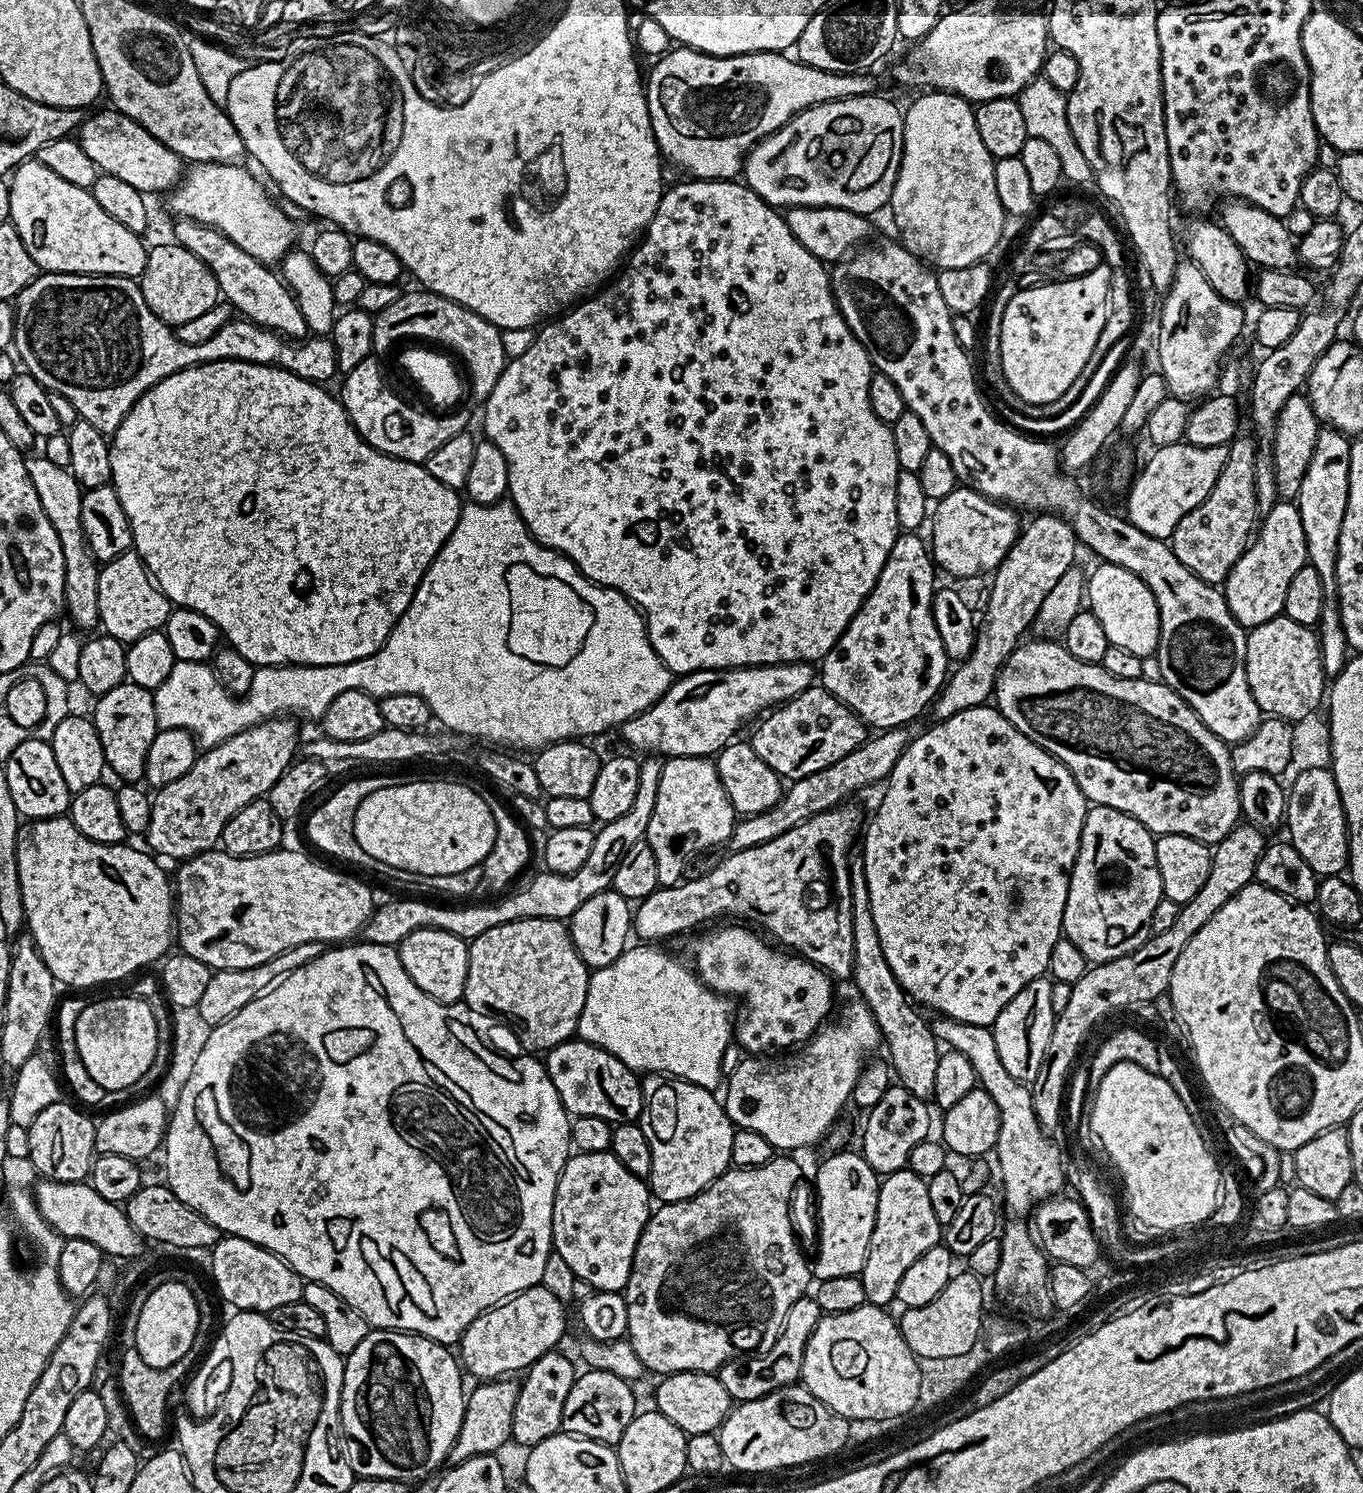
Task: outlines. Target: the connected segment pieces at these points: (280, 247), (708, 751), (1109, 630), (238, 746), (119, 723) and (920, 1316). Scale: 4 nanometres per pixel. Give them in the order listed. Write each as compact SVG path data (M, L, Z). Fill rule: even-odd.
M237 163L230 164L196 164L187 171L179 186L171 193L170 206L175 215L187 220L198 221L200 224L210 225L226 234L242 250L251 257L258 258L264 264L272 266L274 262L283 261L284 257L293 249L295 221L285 214L283 207L274 204L261 184L244 168Z
M808 662L760 664L757 668L706 668L702 672L690 672L673 679L663 696L645 712L639 712L621 724L618 735L630 747L637 748L632 750L644 752L640 754L655 754L660 758L711 757L735 737L732 735L747 720L755 721L765 710L779 706L785 700L793 700L813 684L814 668Z
M1100 562L1097 565L1086 580L1086 604L1094 618L1102 622L1109 645L1143 657L1153 655L1160 637L1160 619L1154 594L1150 594L1146 582L1130 570L1117 564Z
M287 715L273 716L271 720L244 728L213 748L204 748L182 778L162 785L152 796L147 847L157 857L169 856L175 862L215 849L222 830L226 830L226 822L242 806L267 797L274 782L297 759L301 740L300 728L295 723L299 724Z
M125 682L102 694L95 703L96 709L90 712L90 719L102 742L105 765L114 775L121 776L121 781L143 781L146 754L158 731L153 693L137 684Z
M967 1270L957 1271L953 1275L952 1281L942 1290L942 1294L938 1294L938 1298L934 1298L934 1302L926 1302L926 1306L918 1306L917 1308L904 1308L902 1314L904 1317L899 1317L898 1323L900 1332L904 1336L904 1341L910 1346L910 1350L918 1358L954 1358L954 1354L966 1354L973 1351L977 1347L976 1339L980 1336L980 1315L984 1312L984 1284L985 1281L981 1277L976 1276L973 1272Z

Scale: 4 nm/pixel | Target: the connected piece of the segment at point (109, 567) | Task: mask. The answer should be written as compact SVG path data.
M135 550L115 556L101 567L98 578L99 627L107 635L131 642L142 638L142 634L161 631L167 625L173 607L172 601L157 588L156 581Z

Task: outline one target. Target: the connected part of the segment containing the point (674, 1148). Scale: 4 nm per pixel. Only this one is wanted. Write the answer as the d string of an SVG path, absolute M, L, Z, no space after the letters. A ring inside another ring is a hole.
M663 1074L643 1077L644 1112L638 1121L650 1142L650 1192L660 1204L673 1204L697 1196L732 1164L734 1125L717 1093Z

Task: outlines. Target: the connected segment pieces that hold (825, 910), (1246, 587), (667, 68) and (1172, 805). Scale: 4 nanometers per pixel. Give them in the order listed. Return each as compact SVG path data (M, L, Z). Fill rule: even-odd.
M843 802L835 808L827 808L822 814L794 826L794 830L786 830L786 834L778 834L770 842L762 842L762 846L750 846L750 850L737 852L729 851L725 860L718 861L709 872L704 872L693 880L685 878L669 888L657 888L635 905L632 914L635 935L640 935L644 939L641 941L644 942L660 942L656 940L676 936L679 932L688 932L691 928L699 929L699 924L703 920L718 922L724 915L733 916L736 919L733 921L736 922L761 924L777 945L785 944L780 946L803 956L811 964L817 964L822 971L832 977L833 981L847 981L854 966L848 851L855 840L857 843L858 833L866 820L866 812L864 816L863 810L852 803L854 802Z
M1278 502L1270 511L1263 513L1254 539L1244 549L1242 558L1234 562L1230 574L1225 578L1222 591L1230 614L1245 629L1257 628L1262 622L1281 615L1286 602L1286 590L1294 574L1308 563L1306 530L1302 530L1302 518L1295 503Z
M676 46L669 50L665 56L659 57L655 61L652 73L646 76L646 95L648 97L648 109L650 110L650 122L654 130L656 145L660 148L660 155L665 161L668 160L676 168L688 172L689 177L698 180L736 180L741 175L744 158L748 150L753 148L760 140L764 140L770 134L777 132L786 122L790 122L800 112L805 112L807 108L813 108L826 102L838 102L846 98L855 96L870 96L877 91L876 80L868 72L831 72L830 70L818 70L814 66L801 64L799 60L784 52L747 52L737 56L711 56L705 52L699 52L693 48Z
M1029 639L1027 642L1021 643L1010 654L1010 658L1004 664L1004 668L1000 671L996 679L994 707L1019 732L1026 734L1026 738L1030 738L1038 746L1045 748L1055 760L1062 761L1068 767L1070 774L1078 782L1078 786L1082 790L1082 794L1089 805L1101 804L1102 806L1110 806L1114 810L1122 810L1126 814L1130 814L1138 822L1142 822L1142 826L1146 826L1148 831L1156 836L1182 834L1183 836L1200 840L1203 844L1215 846L1220 843L1222 838L1226 838L1232 833L1233 828L1237 827L1238 821L1241 819L1240 782L1238 773L1236 773L1232 765L1232 753L1229 745L1219 740L1205 726L1202 718L1198 718L1198 714L1194 714L1194 710L1177 692L1167 688L1163 682L1157 682L1155 680L1114 678L1114 674L1110 674L1104 669L1103 663L1087 664L1086 662L1082 662L1078 658L1074 658L1074 654L1070 654L1070 650L1064 647L1063 643L1056 641L1055 644L1052 641L1055 639L1036 639L1040 640L1030 641L1031 639Z

